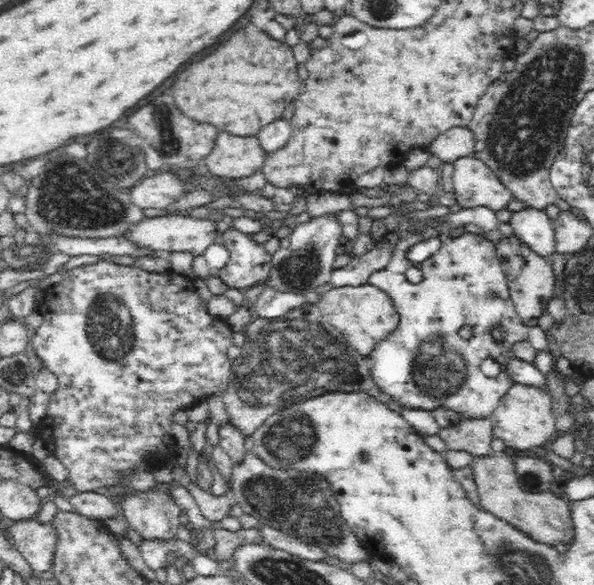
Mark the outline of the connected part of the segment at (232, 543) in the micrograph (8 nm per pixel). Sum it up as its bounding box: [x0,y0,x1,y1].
[209,527,261,560]

